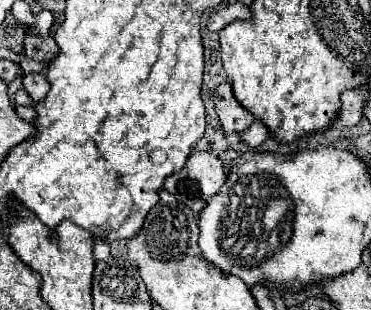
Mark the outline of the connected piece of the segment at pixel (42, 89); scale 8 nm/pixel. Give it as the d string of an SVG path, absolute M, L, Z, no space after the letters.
M27 74L23 76L23 88L29 92L33 102L41 102L49 92L49 82L43 74Z

